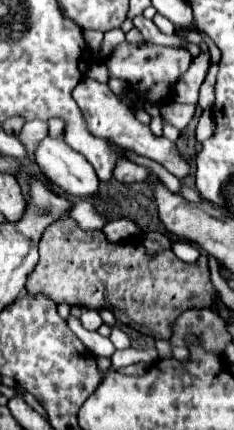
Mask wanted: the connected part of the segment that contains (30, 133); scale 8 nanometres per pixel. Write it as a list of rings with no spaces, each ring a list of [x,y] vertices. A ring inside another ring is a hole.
[[[31,120],[31,122],[27,122],[25,126],[23,126],[23,130],[21,130],[21,134],[19,134],[19,140],[27,146],[27,150],[29,150],[29,162],[33,162],[35,160],[35,156],[33,156],[33,150],[35,150],[35,146],[37,146],[37,142],[39,142],[39,138],[45,138],[49,134],[49,128],[47,122],[41,122],[41,120]]]

